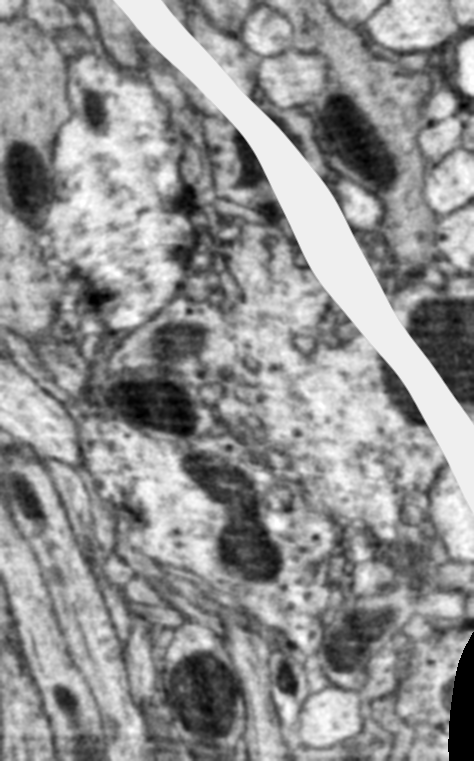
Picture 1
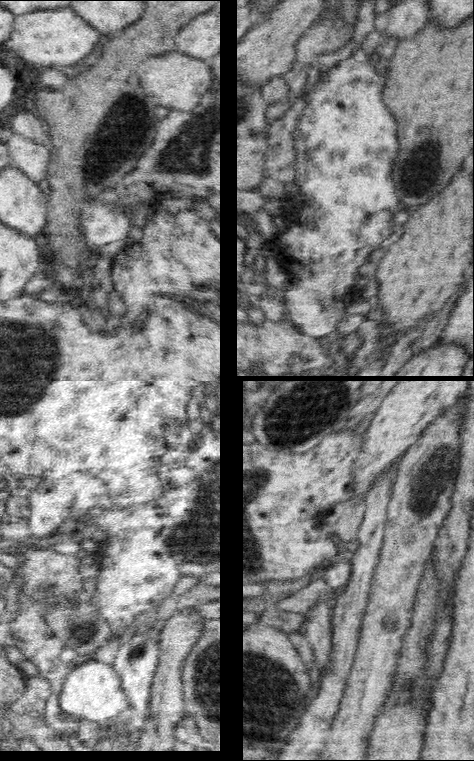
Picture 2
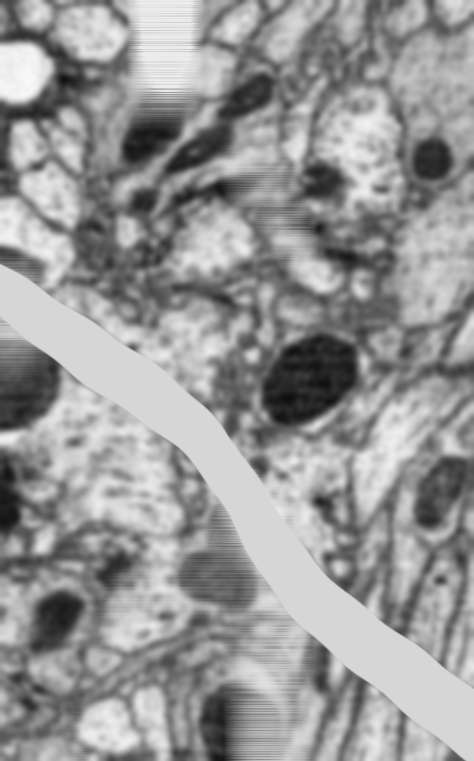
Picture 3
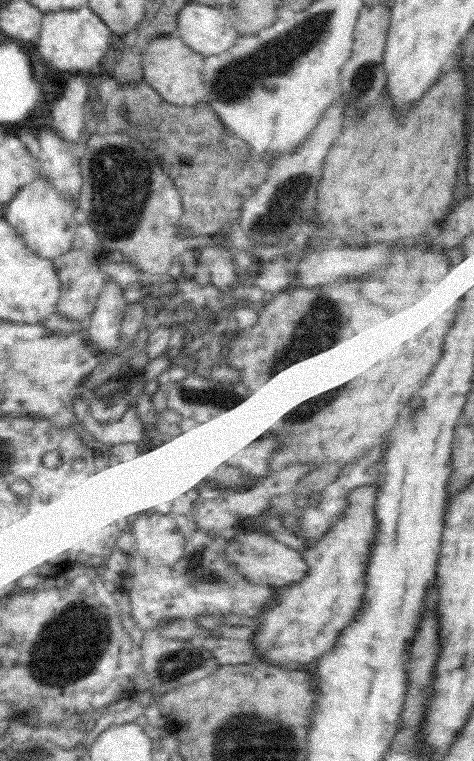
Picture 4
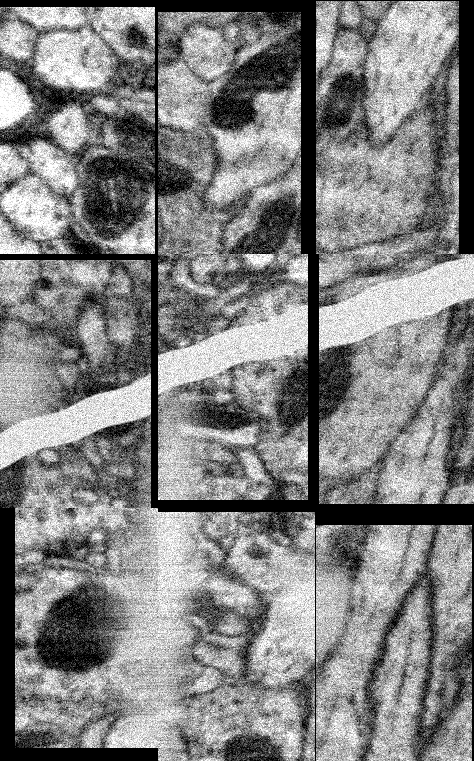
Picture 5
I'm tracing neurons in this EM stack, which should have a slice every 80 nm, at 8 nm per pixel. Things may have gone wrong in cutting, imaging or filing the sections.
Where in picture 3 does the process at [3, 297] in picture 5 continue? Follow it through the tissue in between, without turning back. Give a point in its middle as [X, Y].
[7, 247]

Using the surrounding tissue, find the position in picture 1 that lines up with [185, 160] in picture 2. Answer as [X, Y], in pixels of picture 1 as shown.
[255, 177]

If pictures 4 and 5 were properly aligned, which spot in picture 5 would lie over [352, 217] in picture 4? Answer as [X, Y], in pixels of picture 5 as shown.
[337, 217]

